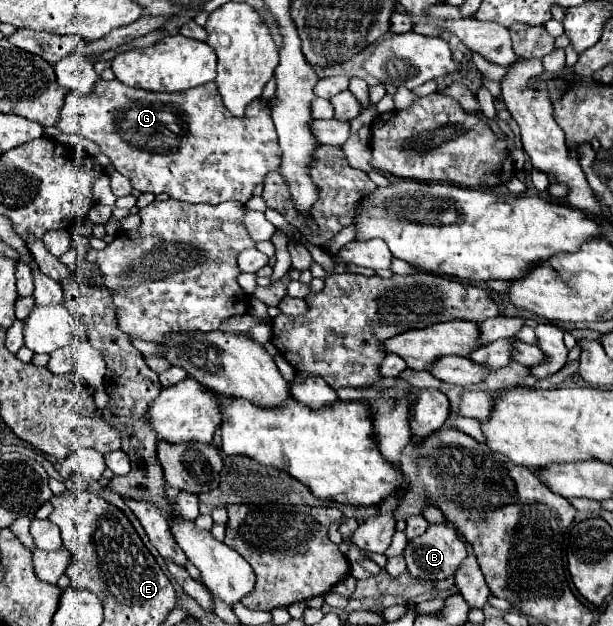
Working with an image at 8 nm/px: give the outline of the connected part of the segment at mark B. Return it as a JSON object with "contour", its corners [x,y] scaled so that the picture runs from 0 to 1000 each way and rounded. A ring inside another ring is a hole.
{"contour":[[[731,835],[701,839],[695,845],[695,851],[666,864],[666,874],[659,877],[659,893],[662,893],[662,903],[666,903],[666,915],[672,922],[711,931],[711,928],[731,925],[734,919],[744,915],[750,899],[760,893],[760,871],[747,861],[744,845],[734,842]]]}

